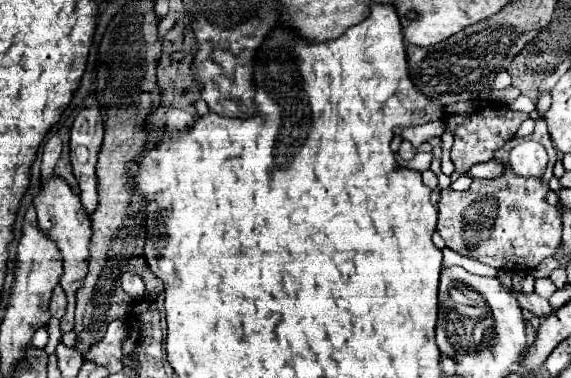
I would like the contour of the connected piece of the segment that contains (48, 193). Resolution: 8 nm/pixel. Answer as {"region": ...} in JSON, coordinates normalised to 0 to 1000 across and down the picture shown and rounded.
{"region":[[[91,468],[81,489],[70,495],[67,516],[60,521],[60,548],[67,558],[67,601],[102,648],[102,664],[109,675],[112,722],[105,733],[105,754],[116,770],[119,786],[119,817],[116,833],[105,849],[109,881],[119,881],[130,870],[130,775],[137,770],[137,754],[144,754],[144,733],[151,733],[151,680],[158,680],[158,574],[140,542],[140,521],[119,495],[119,484],[105,468]]]}

